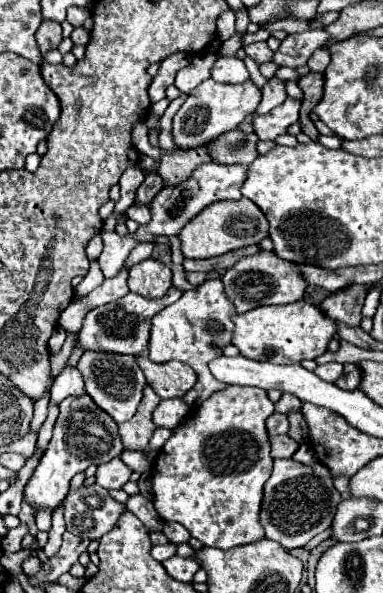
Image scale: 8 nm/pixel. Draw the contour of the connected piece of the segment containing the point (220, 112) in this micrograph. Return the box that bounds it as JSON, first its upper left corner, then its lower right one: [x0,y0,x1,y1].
[172,78,260,148]

